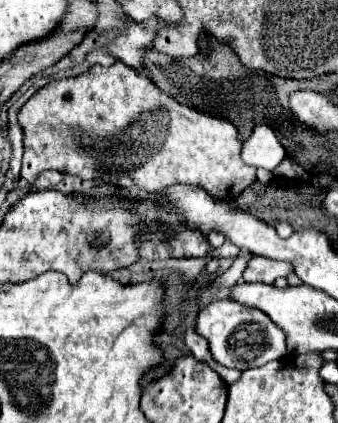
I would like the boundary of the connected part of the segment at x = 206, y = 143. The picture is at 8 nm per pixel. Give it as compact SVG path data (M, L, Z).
M122 62L110 68L94 66L78 78L50 82L22 106L18 120L24 130L22 176L30 184L34 184L42 172L58 170L82 180L114 184L130 194L156 194L168 186L186 184L200 186L216 200L236 200L256 180L256 168L244 164L240 158L242 140L236 126L224 118L200 114L176 102L138 70Z

